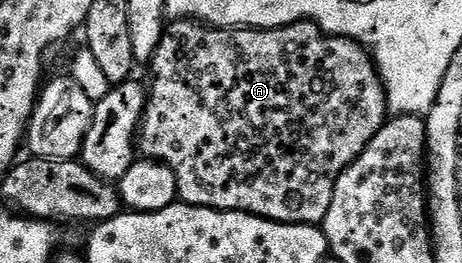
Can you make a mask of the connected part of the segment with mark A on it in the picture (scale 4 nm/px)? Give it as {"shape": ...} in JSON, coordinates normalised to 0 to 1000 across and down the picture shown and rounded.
{"shape":[[[372,76],[357,103],[342,190],[329,209],[327,259],[329,335],[325,319],[325,361],[299,490],[301,589],[368,631],[381,681],[383,749],[396,772],[465,791],[472,806],[537,806],[543,821],[565,821],[569,837],[595,837],[600,852],[699,856],[732,677],[779,597],[784,570],[792,570],[842,437],[831,319],[794,183],[747,137],[712,137],[671,76],[647,76],[615,106],[461,106],[420,76]]]}

